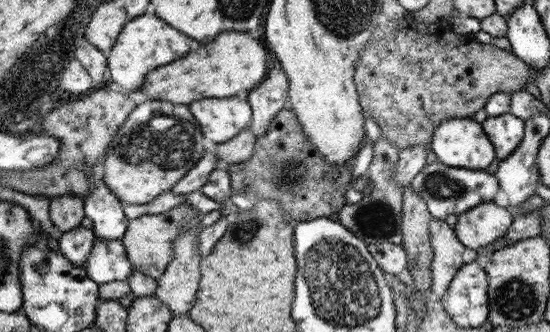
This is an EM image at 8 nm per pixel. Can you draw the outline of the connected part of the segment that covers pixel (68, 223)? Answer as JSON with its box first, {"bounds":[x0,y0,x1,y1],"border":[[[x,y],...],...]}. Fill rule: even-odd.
{"bounds":[49,194,85,233],"border":[[[65,194],[49,201],[49,216],[55,227],[65,233],[81,225],[81,220],[85,218],[83,197]]]}

